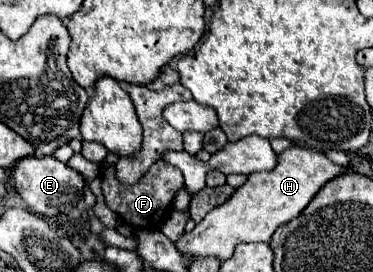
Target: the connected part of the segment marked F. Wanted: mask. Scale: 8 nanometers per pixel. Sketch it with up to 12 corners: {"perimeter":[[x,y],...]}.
{"perimeter":[[157,160],[137,184],[115,166],[101,174],[105,204],[119,220],[151,228],[183,188],[179,168]]}

